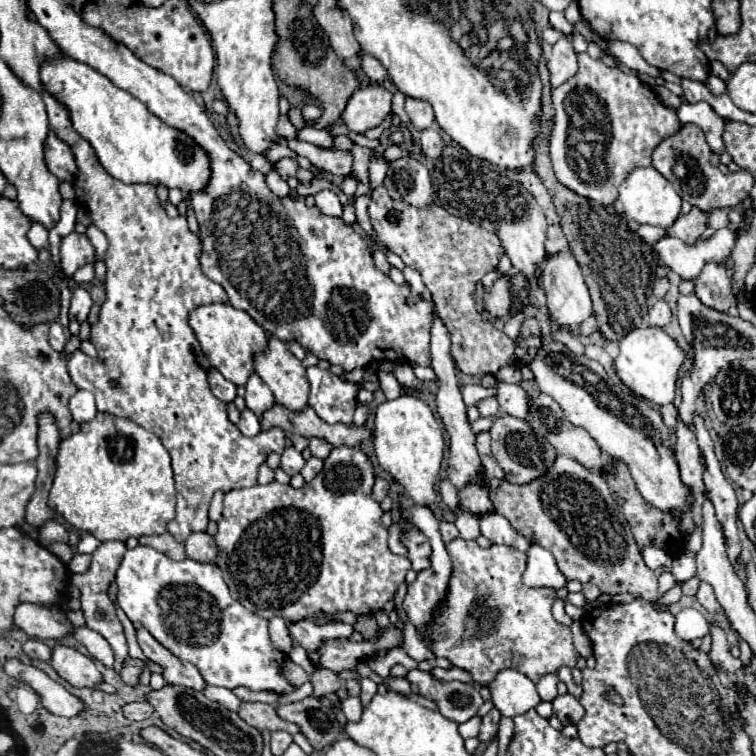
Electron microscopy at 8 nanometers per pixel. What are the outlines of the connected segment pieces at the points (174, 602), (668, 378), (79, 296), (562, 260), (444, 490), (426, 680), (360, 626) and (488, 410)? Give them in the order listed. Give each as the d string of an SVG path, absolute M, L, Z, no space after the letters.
M138 545L124 553L122 563L116 571L116 585L116 603L126 613L126 617L132 623L140 623L144 629L148 629L150 635L176 657L196 665L208 685L218 685L226 689L244 685L252 691L268 689L276 693L294 691L280 671L280 665L286 655L270 645L268 621L250 613L242 607L242 603L230 597L230 591L222 579L222 571L214 563L200 563L194 559L174 561L164 553L158 553L156 549Z
M660 327L632 329L620 341L620 353L614 359L614 371L620 377L620 381L628 389L632 389L638 397L644 397L644 399L652 401L654 405L668 405L674 401L678 369L682 367L684 359L686 359L684 351Z
M78 287L78 289L72 293L68 317L70 317L70 319L76 319L78 323L84 323L84 321L86 321L86 317L88 317L90 307L92 307L90 293L88 293L84 287Z
M570 247L558 251L544 267L542 275L540 275L540 285L546 291L548 297L548 311L550 317L564 329L570 333L580 333L580 325L584 319L588 319L592 315L592 299L588 293L588 287L584 283L584 275L580 271L578 261L572 257Z
M448 479L440 481L440 485L438 485L438 493L440 493L442 501L444 501L450 509L458 511L458 489L456 489Z
M418 669L410 671L406 679L410 683L416 683L420 687L420 693L436 701L440 713L456 723L464 723L470 717L474 717L484 703L480 691L470 683L460 683L460 681L438 683L436 679L432 679L430 673Z
M360 615L358 617L358 623L354 625L354 629L358 631L358 633L362 633L362 637L366 639L366 641L370 641L370 639L374 639L376 635L378 635L378 623L376 623L376 619L374 617L368 617L368 615Z
M486 397L476 407L478 407L482 417L496 417L496 413L498 413L498 401L496 401L496 397Z

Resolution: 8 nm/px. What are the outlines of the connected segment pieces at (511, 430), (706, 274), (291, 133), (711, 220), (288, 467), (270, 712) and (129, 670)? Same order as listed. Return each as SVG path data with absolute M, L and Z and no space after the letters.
M504 413L490 427L490 435L492 435L492 457L506 473L504 479L508 483L526 485L552 469L556 459L556 449L540 433L534 433L534 429L530 429L530 425L524 419L516 419Z
M704 265L702 273L694 279L696 285L696 297L706 305L716 311L726 313L730 307L736 305L736 299L732 295L730 287L730 275L726 267L722 265Z
M280 117L280 121L278 121L278 133L280 133L282 137L286 137L286 139L298 139L296 129L294 129L294 125L288 121L288 117Z
M714 209L708 217L708 225L714 227L714 229L722 229L722 227L728 227L730 221L728 221L728 211L726 209Z
M286 447L286 449L284 449L284 453L282 453L280 467L282 467L288 475L300 473L300 469L304 467L304 457L302 457L294 447Z
M242 703L240 709L238 709L238 715L252 727L256 729L268 729L268 731L276 731L276 729L282 729L282 731L288 731L290 735L296 735L300 729L294 725L294 723L288 723L288 721L282 721L276 713L274 713L274 707L272 705L266 705L266 703Z
M126 659L126 663L124 663L124 669L122 669L122 679L128 683L128 685L136 685L138 683L138 675L140 675L140 669L144 667L144 663L142 661L138 661L138 659Z

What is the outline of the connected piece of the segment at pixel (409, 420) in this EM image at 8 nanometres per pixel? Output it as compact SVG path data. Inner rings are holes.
M404 391L398 399L384 401L376 409L372 435L380 467L388 471L418 505L432 505L436 499L436 481L442 465L444 435L428 403L412 391Z

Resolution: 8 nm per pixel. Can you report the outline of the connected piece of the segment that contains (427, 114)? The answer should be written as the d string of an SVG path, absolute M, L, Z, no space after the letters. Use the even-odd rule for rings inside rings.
M406 97L406 113L410 115L416 129L428 129L434 125L434 111L428 101Z

